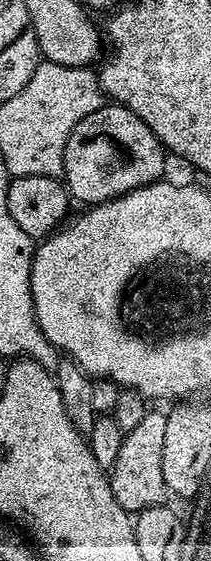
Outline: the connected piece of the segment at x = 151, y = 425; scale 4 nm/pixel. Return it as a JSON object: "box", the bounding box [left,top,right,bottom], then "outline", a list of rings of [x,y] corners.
{"box":[110,412,167,512],"outline":[[[148,412],[136,428],[125,433],[122,446],[118,448],[118,458],[114,460],[110,471],[110,481],[114,500],[118,500],[118,504],[122,504],[122,508],[126,511],[139,512],[151,506],[161,505],[165,501],[166,491],[162,480],[162,443],[166,437],[167,419],[167,413],[154,414],[154,412]]]}

